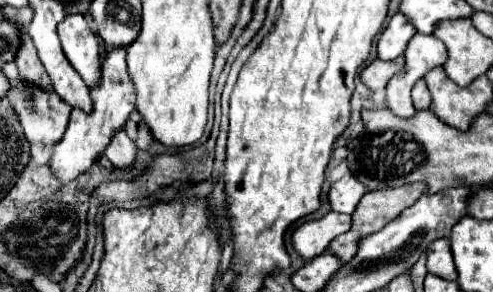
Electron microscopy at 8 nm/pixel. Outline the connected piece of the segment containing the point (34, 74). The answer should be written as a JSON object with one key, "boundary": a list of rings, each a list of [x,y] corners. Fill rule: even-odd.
{"boundary":[[[21,29],[21,49],[17,51],[17,67],[19,67],[19,79],[21,83],[27,83],[27,85],[33,85],[33,87],[39,87],[43,91],[51,91],[51,81],[49,81],[49,75],[45,73],[37,53],[35,53],[35,45],[31,41],[31,37],[27,35],[25,29]]]}

